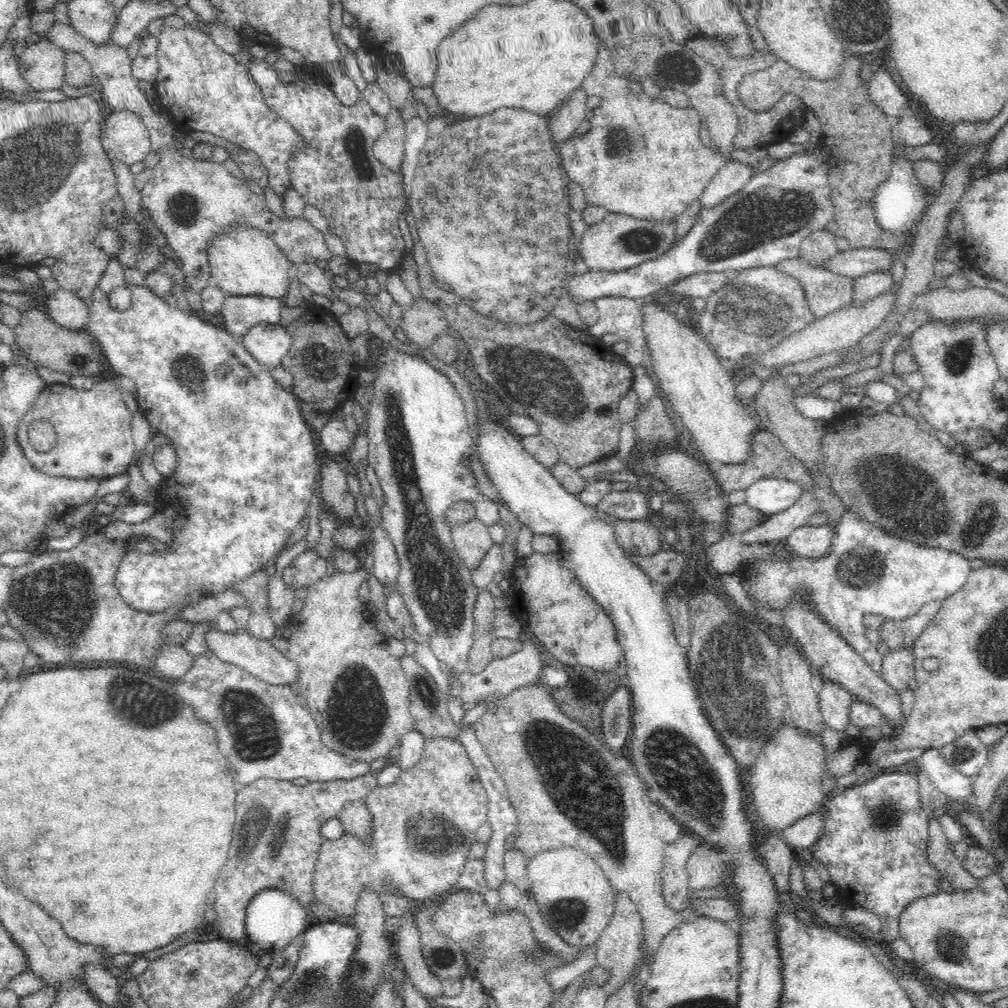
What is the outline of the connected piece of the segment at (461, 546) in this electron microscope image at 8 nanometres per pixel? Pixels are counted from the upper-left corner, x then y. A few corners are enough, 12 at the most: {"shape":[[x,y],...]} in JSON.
{"shape":[[478,518],[451,528],[456,552],[470,570],[494,544]]}

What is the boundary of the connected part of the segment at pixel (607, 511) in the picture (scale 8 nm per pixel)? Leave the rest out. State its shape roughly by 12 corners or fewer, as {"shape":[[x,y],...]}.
{"shape":[[636,490],[613,492],[595,507],[603,518],[644,520],[646,496]]}

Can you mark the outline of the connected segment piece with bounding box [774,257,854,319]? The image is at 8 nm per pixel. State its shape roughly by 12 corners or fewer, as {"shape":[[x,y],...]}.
{"shape":[[799,257],[774,268],[800,281],[814,319],[852,300],[854,278]]}

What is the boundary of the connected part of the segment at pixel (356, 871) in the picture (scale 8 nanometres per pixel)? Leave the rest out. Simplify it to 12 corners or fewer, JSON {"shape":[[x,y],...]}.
{"shape":[[458,738],[365,798],[372,838],[326,840],[312,888],[457,890],[488,798]]}

